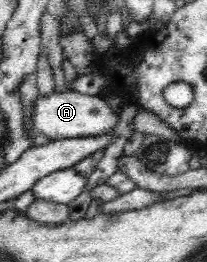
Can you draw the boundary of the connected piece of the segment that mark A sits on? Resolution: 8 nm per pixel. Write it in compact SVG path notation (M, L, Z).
M53 91L49 95L37 95L31 107L31 128L33 133L41 134L49 141L79 137L93 137L109 131L118 124L118 114L113 112L102 95L92 96L67 91Z

